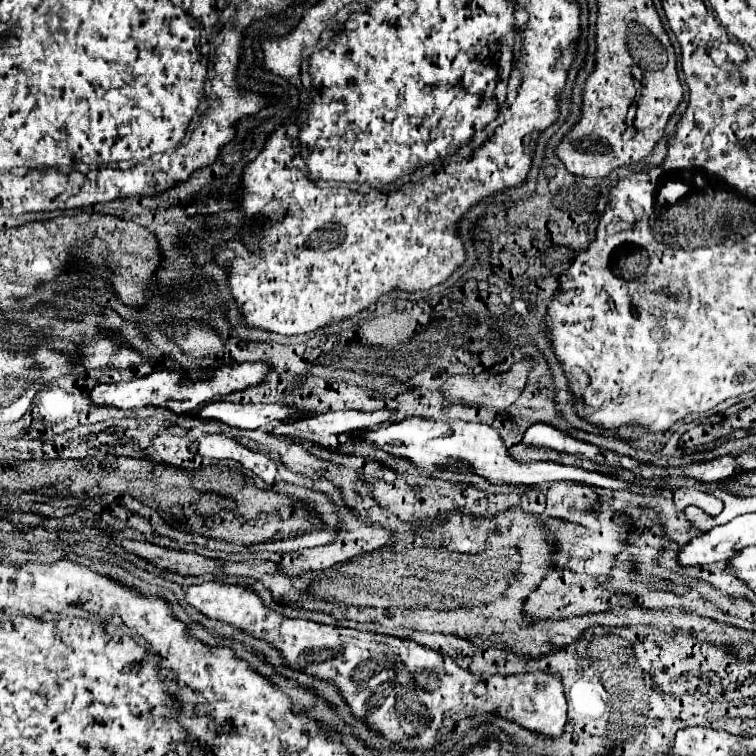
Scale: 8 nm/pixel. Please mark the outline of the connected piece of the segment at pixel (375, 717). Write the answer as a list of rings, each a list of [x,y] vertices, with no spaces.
[[[210,580],[198,586],[190,586],[186,590],[186,602],[210,618],[224,620],[232,626],[246,630],[254,638],[262,638],[274,644],[288,660],[288,666],[320,676],[330,684],[336,684],[356,716],[366,718],[372,728],[380,730],[392,742],[402,742],[402,746],[406,748],[428,750],[430,746],[436,746],[438,742],[442,742],[456,722],[482,712],[498,712],[500,716],[514,720],[528,730],[542,732],[552,738],[558,738],[564,730],[566,696],[564,696],[564,684],[560,674],[536,670],[530,674],[510,674],[510,676],[490,674],[490,678],[482,678],[482,674],[470,674],[468,670],[462,670],[452,658],[446,658],[446,654],[442,656],[436,650],[418,646],[418,642],[410,642],[398,636],[376,634],[376,632],[360,632],[344,626],[318,624],[314,620],[286,618],[284,614],[272,608],[266,608],[264,600],[254,592],[254,588],[240,586],[240,584],[224,584],[224,582]]]

